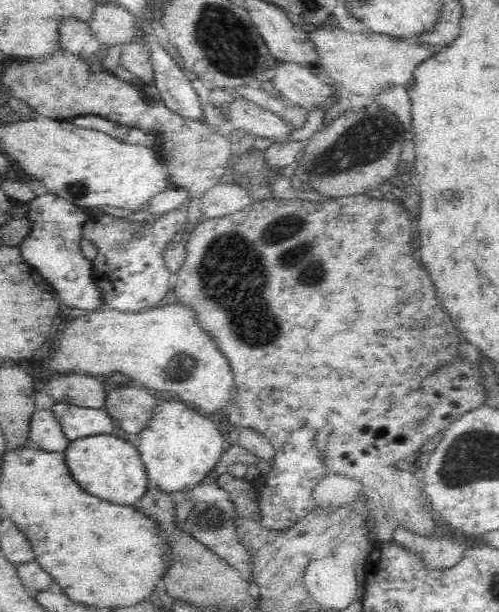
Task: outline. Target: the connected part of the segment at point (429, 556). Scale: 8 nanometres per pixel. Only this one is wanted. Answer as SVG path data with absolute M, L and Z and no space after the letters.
M402 526L394 527L393 541L420 556L420 562L426 570L452 567L462 559L465 550L465 544L459 543L453 533L445 535L443 540L427 539L404 530Z

